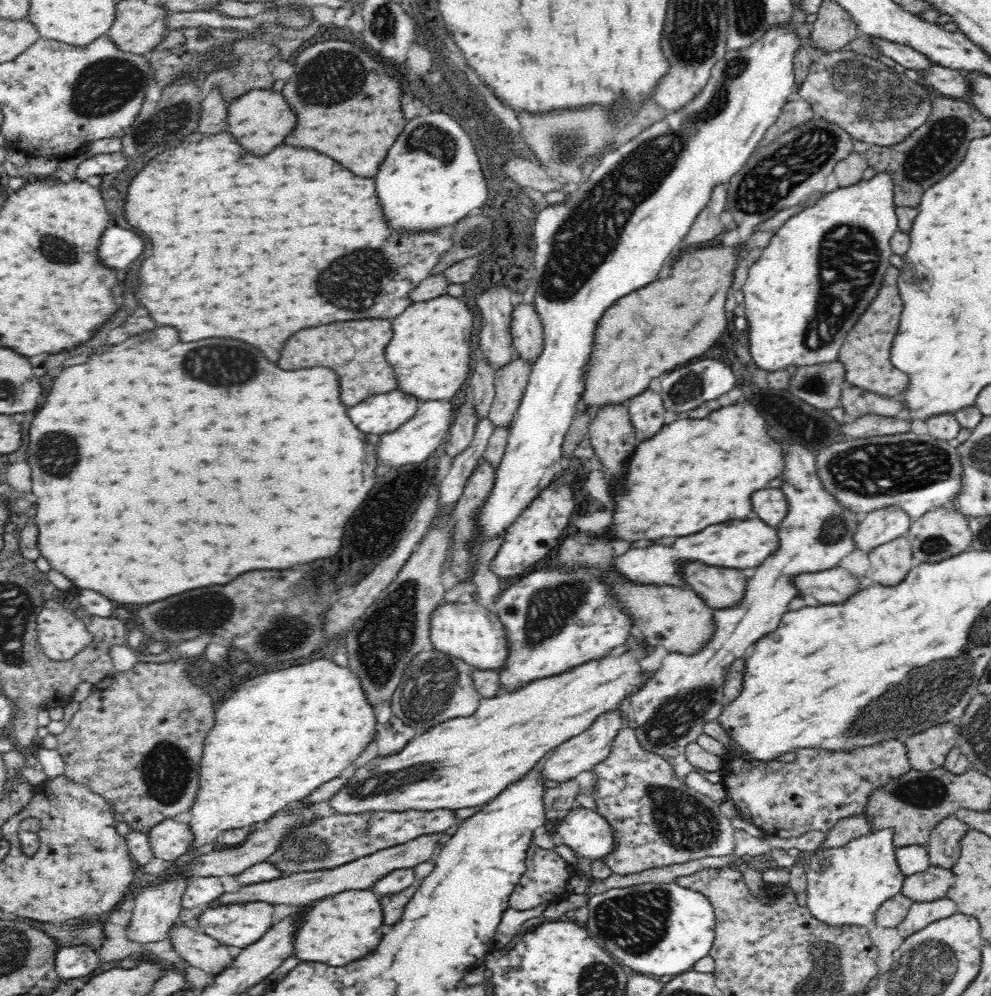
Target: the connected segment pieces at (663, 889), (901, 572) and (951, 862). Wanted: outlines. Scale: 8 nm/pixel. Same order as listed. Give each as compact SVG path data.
M676 882L644 883L628 888L613 888L591 896L587 908L587 930L595 942L604 948L604 952L610 952L610 956L620 966L632 968L632 972L648 972L652 976L674 978L678 972L693 970L699 960L710 955L714 946L716 915L713 904L701 892L684 888Z
M905 535L873 548L867 556L870 564L866 578L872 580L872 584L894 588L894 586L898 586L905 579L905 576L912 569L911 544L908 536Z
M954 816L941 820L932 829L926 846L930 865L951 870L960 858L960 840L966 831L966 823Z

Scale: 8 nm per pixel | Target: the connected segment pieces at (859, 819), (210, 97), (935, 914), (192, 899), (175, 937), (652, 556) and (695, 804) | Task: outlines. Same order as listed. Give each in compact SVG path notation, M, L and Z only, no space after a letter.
M854 815L840 819L827 833L820 848L840 848L848 841L870 833L870 821L864 815Z
M214 88L201 103L199 126L196 130L202 134L224 132L228 128L226 124L228 108L220 91Z
M948 897L913 903L905 919L897 927L900 937L906 940L912 936L912 933L926 928L926 925L956 914L956 906L957 904L954 904Z
M196 876L189 880L182 897L183 908L200 909L216 902L223 894L222 880L218 876Z
M179 920L172 924L167 938L170 939L174 951L188 965L212 976L222 973L235 960L230 946L217 942L206 933L200 933Z
M730 520L726 524L714 524L704 528L702 532L693 535L677 537L671 545L654 544L646 548L630 548L625 554L614 556L612 567L618 573L618 577L624 577L627 582L635 586L672 586L682 590L690 589L683 579L683 566L688 561L698 561L711 567L735 568L743 572L751 573L759 567L767 556L776 552L778 546L778 533L774 527L764 524L762 520Z
M633 725L618 732L606 760L597 764L594 769L599 774L594 798L598 806L597 812L610 823L617 842L617 849L603 858L612 872L628 875L699 858L726 856L734 852L735 830L721 807L708 796L682 783L682 780L674 775L673 766L667 760L644 749L636 738Z

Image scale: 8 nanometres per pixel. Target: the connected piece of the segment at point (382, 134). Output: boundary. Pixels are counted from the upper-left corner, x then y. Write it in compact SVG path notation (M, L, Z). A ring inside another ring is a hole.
M330 40L313 43L295 58L295 72L282 94L298 112L298 126L286 144L316 148L334 158L356 176L376 176L390 146L396 142L406 120L402 114L400 82L384 64L350 42ZM340 92L346 98L340 98Z

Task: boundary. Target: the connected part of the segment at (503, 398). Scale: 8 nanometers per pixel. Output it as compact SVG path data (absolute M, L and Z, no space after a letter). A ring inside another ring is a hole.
M520 357L512 359L503 369L495 371L495 397L488 416L494 428L509 430L530 373L530 363Z

